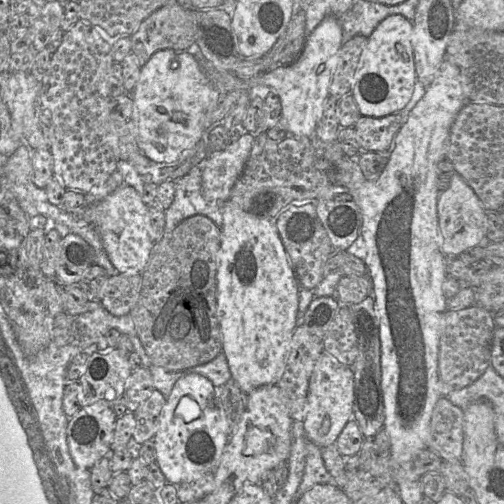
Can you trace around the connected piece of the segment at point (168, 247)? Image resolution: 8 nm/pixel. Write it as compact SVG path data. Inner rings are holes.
M194 215L180 222L172 231L164 232L162 238L154 244L148 264L141 274L141 288L137 302L129 313L133 320L136 334L147 357L153 365L161 367L169 372L178 372L205 364L213 360L219 353L222 352L221 332L218 323L216 301L216 270L220 242L221 227L217 226L211 219L204 215Z

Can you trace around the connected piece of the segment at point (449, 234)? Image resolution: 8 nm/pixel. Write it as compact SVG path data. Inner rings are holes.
M455 173L448 187L441 191L437 200L437 214L443 252L446 256L459 256L466 250L486 242L487 212L459 174Z

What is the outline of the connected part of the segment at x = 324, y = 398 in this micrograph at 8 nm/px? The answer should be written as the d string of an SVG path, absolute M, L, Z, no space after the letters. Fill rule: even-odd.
M324 350L309 379L303 426L308 440L320 448L335 444L346 423L353 417L354 376L352 368L334 359Z

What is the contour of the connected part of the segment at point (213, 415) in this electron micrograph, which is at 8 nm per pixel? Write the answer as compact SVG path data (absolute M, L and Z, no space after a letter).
M188 373L174 384L161 411L153 437L155 463L147 466L147 480L155 491L166 483L178 486L213 472L230 438L230 422L216 406L213 384L206 377Z

